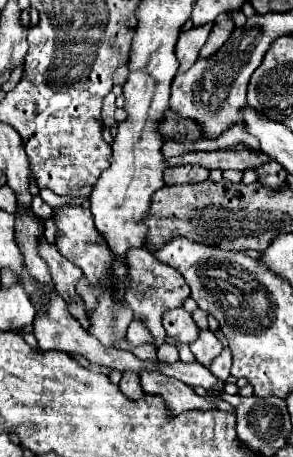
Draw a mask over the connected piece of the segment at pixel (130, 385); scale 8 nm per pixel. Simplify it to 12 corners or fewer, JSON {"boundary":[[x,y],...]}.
{"boundary":[[123,372],[119,386],[127,398],[141,398],[137,372]]}

